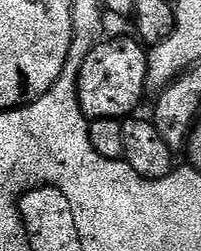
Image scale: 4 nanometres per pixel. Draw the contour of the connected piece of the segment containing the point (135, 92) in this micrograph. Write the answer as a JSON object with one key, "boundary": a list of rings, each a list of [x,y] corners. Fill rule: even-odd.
{"boundary":[[[117,37],[114,41],[102,40],[87,59],[77,80],[79,107],[90,119],[107,119],[116,117],[124,119],[136,114],[141,100],[147,94],[147,59],[149,54],[140,40],[129,37]]]}

